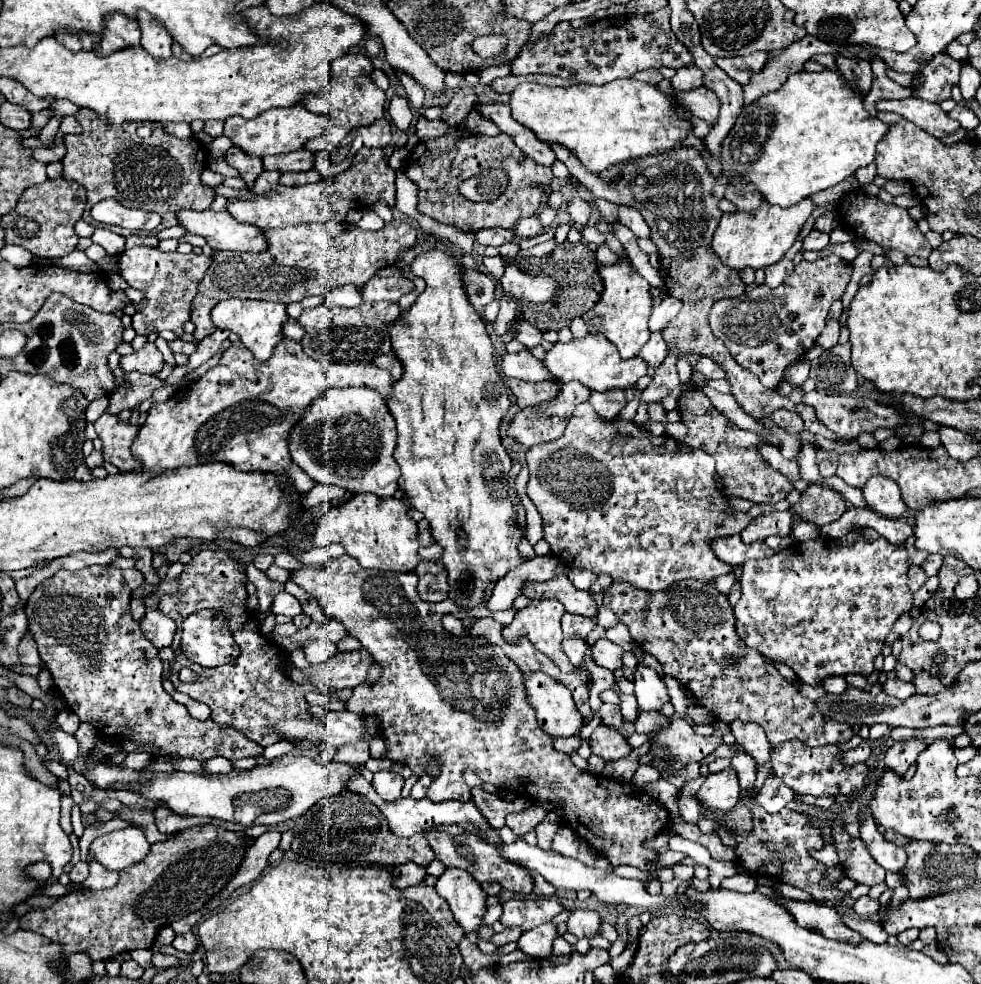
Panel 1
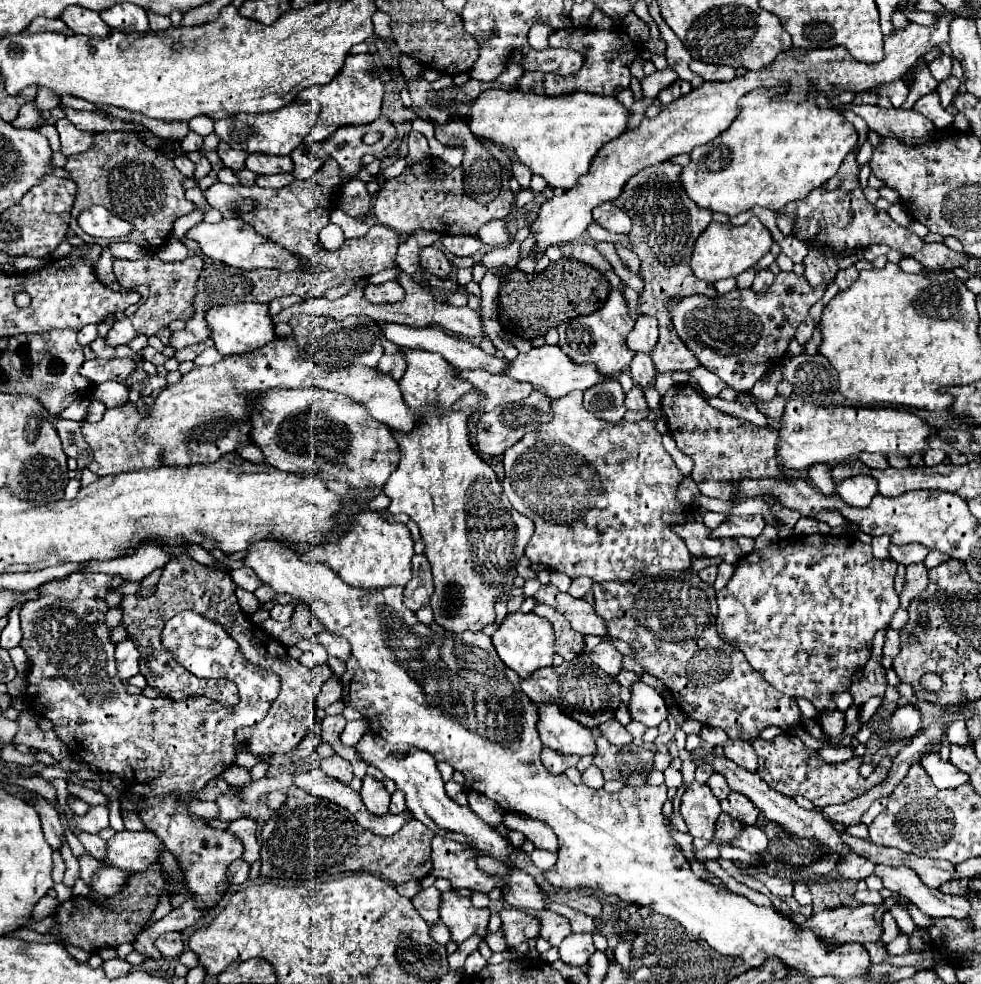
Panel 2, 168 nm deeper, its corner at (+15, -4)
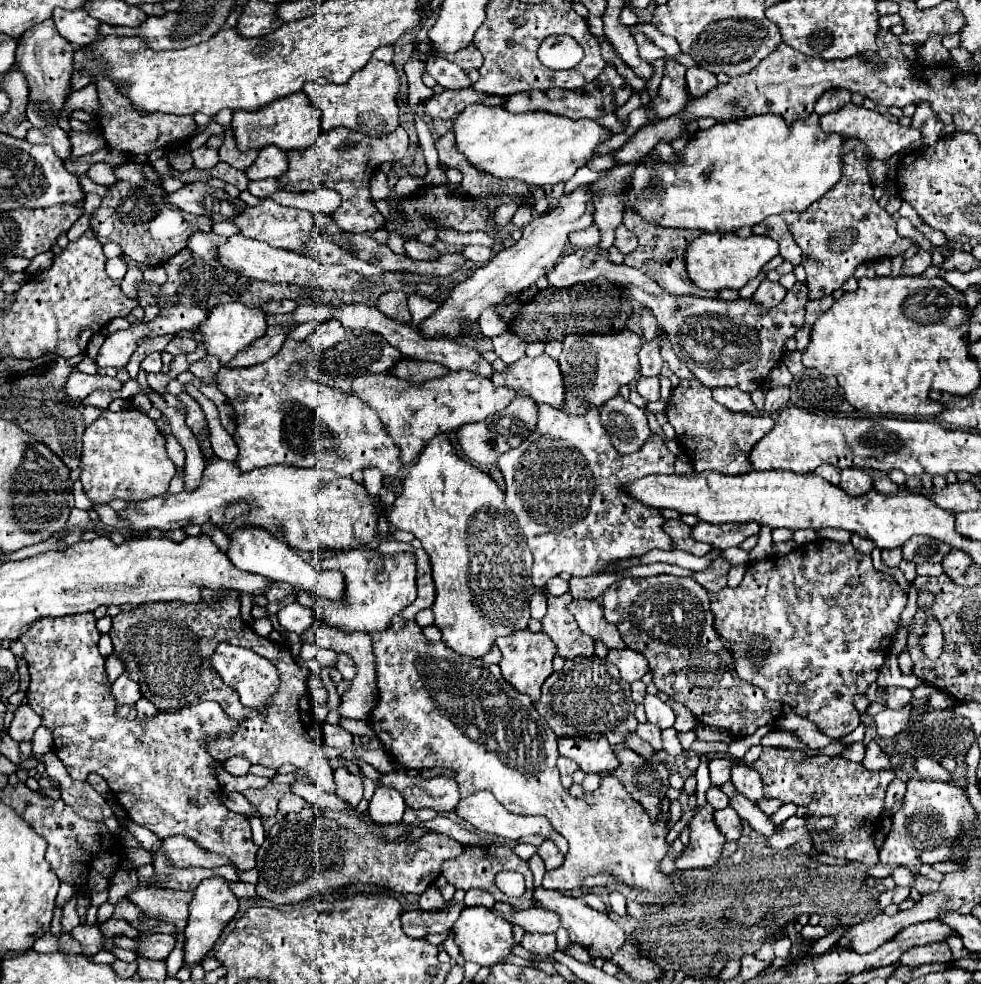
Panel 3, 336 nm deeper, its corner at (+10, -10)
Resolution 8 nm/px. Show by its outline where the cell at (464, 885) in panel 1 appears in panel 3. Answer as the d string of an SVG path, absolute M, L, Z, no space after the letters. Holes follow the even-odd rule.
M464 907L458 921L452 927L454 941L460 947L460 953L466 961L474 961L478 965L496 965L510 953L510 947L514 945L512 939L512 925L498 913L486 907Z

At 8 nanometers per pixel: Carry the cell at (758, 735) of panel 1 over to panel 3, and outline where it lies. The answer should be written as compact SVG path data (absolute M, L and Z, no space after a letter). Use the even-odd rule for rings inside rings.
M734 765L732 767L732 783L750 801L756 801L756 799L764 797L762 779L760 779L758 771L752 769L752 767L748 767L748 765Z

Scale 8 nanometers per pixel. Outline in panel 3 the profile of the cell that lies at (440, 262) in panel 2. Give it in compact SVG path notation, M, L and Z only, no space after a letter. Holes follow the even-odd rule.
M408 239L408 241L404 243L404 247L406 247L406 253L408 253L412 259L416 259L416 261L436 261L436 259L440 257L440 253L438 253L434 247L422 245L422 243L418 243L416 239Z

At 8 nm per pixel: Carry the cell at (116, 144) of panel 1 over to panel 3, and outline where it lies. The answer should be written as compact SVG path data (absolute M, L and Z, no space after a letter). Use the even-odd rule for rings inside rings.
M124 163L116 165L112 171L118 181L108 187L108 193L102 197L100 207L90 215L90 227L94 233L98 233L100 225L108 221L112 225L112 231L100 241L118 243L128 259L146 267L164 265L170 257L186 247L194 231L212 231L212 219L208 215L192 215L166 201L168 193L162 189L160 175L150 163Z

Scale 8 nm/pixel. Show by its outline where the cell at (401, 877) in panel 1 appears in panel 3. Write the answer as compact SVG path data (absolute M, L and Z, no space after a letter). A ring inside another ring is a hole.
M428 887L424 893L420 893L418 905L420 905L420 909L440 909L440 907L444 907L444 901L442 901L438 887Z

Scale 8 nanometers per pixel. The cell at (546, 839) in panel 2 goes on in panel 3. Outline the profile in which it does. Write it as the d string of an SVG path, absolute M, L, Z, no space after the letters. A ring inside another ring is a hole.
M548 839L538 847L538 855L540 855L542 861L546 863L546 869L556 869L556 867L560 867L562 861L564 861L562 853L560 853L560 851L556 849L556 845L554 845L552 841L548 841Z

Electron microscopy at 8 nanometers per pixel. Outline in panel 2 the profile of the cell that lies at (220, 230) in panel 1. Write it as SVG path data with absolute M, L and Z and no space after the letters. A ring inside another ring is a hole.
M223 219L221 223L207 223L201 221L199 225L195 225L193 229L187 231L189 239L195 239L199 243L199 249L211 257L213 261L221 261L225 265L237 267L237 269L279 269L279 271L307 271L309 267L291 251L283 249L281 245L275 245L273 241L269 241L267 237L261 237L259 233L255 233L253 227L249 227L249 223L241 221L241 219Z

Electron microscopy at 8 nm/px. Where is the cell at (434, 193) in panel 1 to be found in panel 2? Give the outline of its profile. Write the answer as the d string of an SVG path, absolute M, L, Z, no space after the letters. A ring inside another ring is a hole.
M429 157L427 161L407 167L399 177L389 179L381 185L375 199L375 217L381 225L395 229L397 233L411 235L415 229L437 231L441 235L477 235L481 225L493 219L507 219L515 195L509 189L509 177L503 169L503 187L497 199L491 203L479 205L475 199L469 199L463 189L463 169L451 167L437 157Z

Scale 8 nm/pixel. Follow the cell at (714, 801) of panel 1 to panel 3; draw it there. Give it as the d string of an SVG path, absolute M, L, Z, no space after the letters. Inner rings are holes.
M706 803L704 807L698 807L692 823L690 823L690 857L680 857L676 861L676 869L692 869L692 867L710 867L714 861L718 861L722 847L726 839L722 837L722 831L718 831L718 825L714 823L714 807Z

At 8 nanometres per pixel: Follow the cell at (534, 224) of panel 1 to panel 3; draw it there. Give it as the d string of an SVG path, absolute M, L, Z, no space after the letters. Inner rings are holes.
M468 245L462 249L462 255L474 263L486 263L492 255L492 249L490 247L480 247L480 245Z

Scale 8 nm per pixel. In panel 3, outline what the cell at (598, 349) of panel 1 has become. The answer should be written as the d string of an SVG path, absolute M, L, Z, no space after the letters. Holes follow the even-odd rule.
M550 355L522 357L506 371L494 373L490 379L496 387L514 387L520 395L534 399L536 403L548 403L552 407L564 407L564 377L560 365Z

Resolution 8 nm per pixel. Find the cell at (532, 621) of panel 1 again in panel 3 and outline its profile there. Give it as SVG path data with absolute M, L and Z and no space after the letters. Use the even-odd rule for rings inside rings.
M522 629L522 631L514 631L506 637L498 637L496 645L502 651L500 669L502 669L502 675L506 677L506 681L510 681L520 693L526 693L532 697L532 701L536 701L540 695L542 683L552 675L552 657L556 655L556 647L550 641L550 637L544 631L534 633L530 629Z

